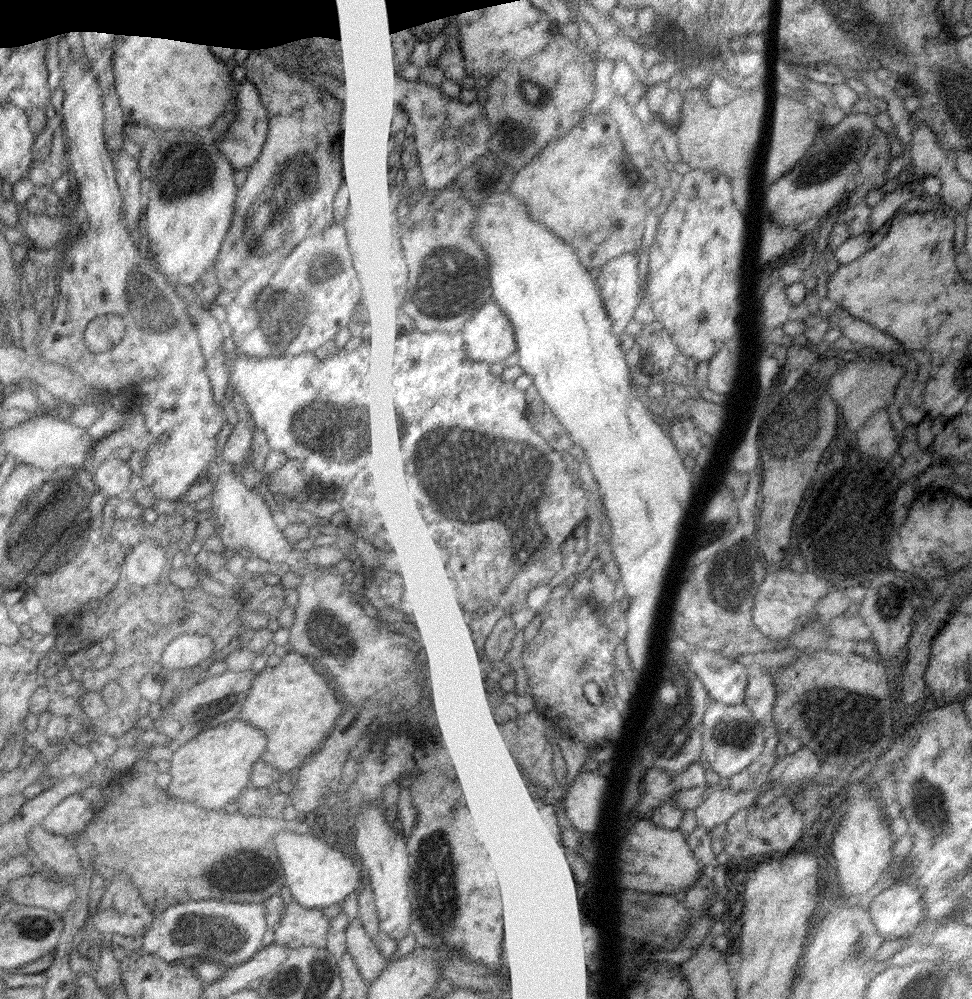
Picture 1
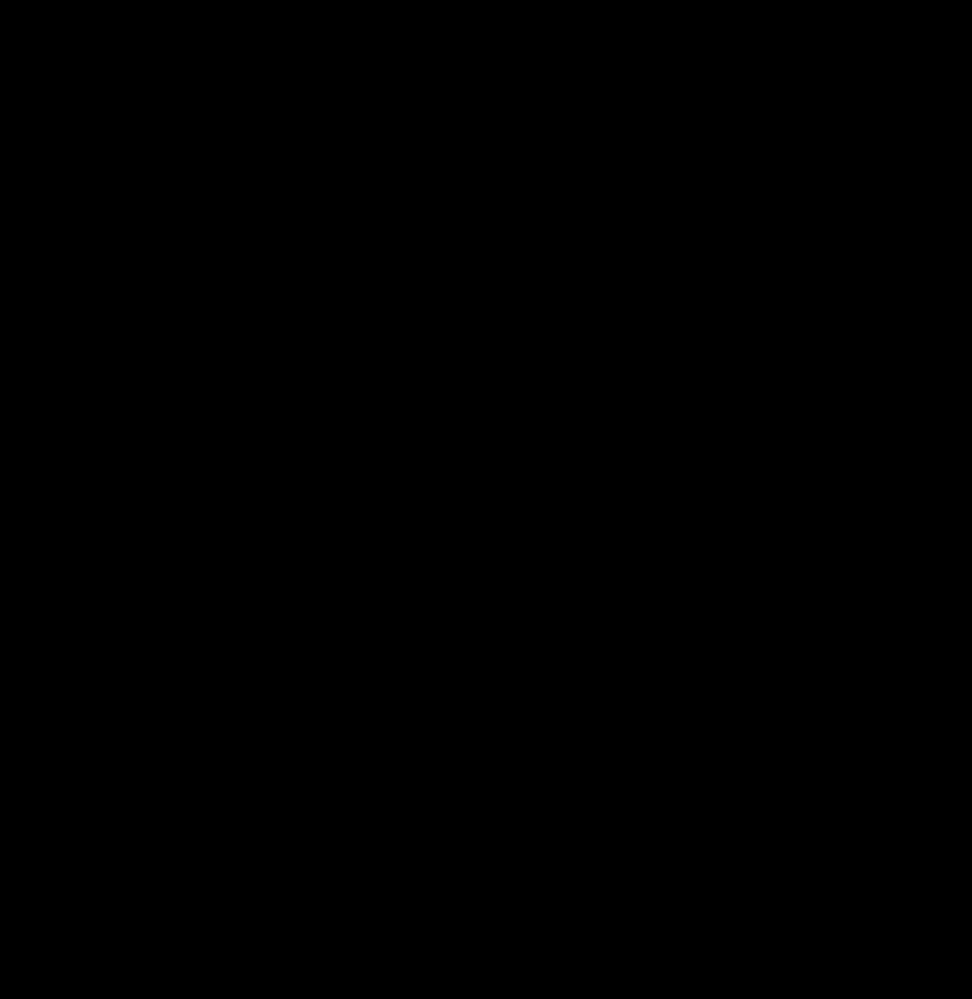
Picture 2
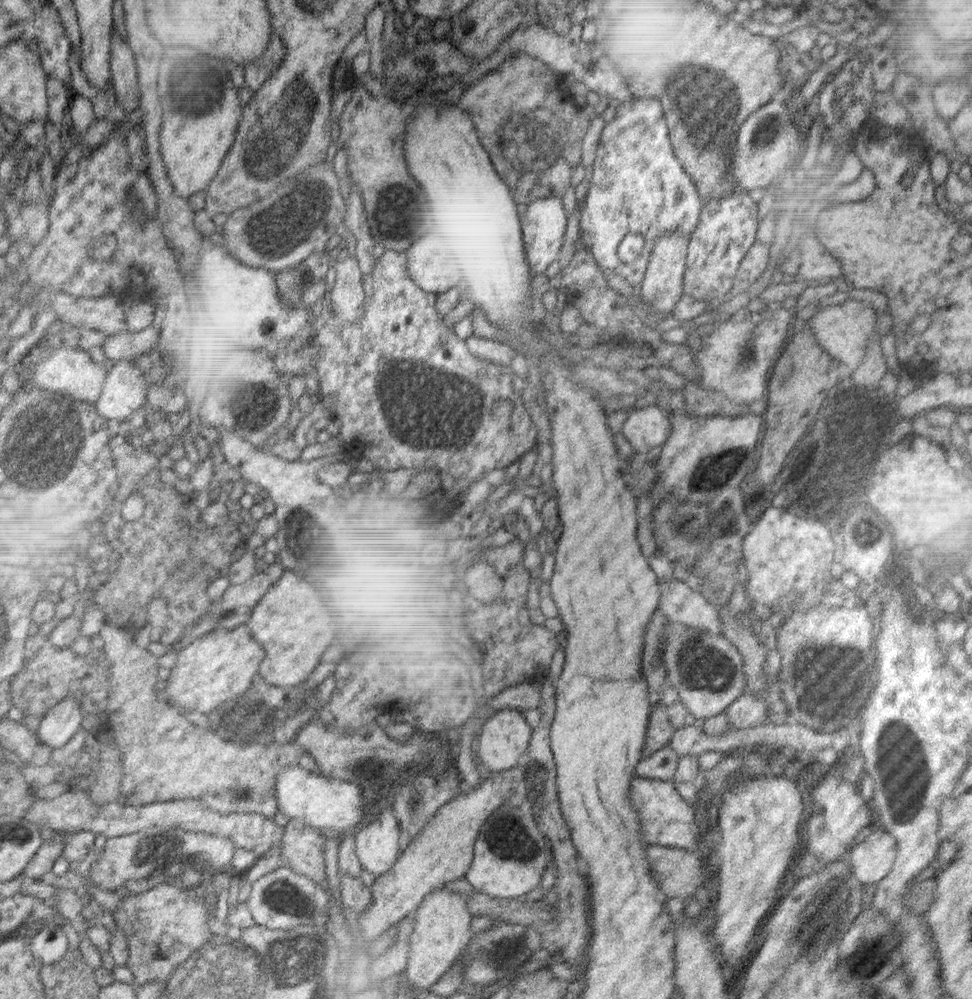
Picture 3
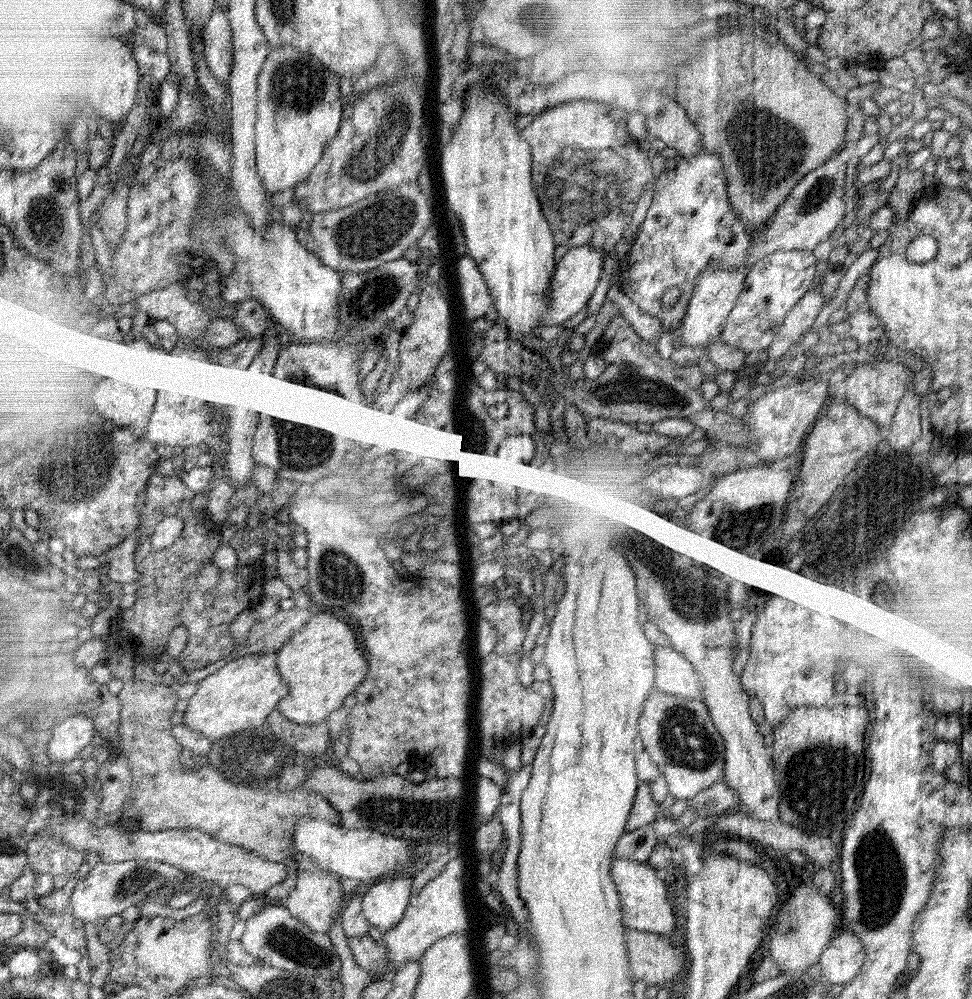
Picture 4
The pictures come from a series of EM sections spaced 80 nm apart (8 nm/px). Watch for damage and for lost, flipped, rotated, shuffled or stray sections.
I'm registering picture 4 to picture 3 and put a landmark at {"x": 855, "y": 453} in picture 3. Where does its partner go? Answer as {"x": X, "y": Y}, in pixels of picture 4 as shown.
{"x": 882, "y": 522}

